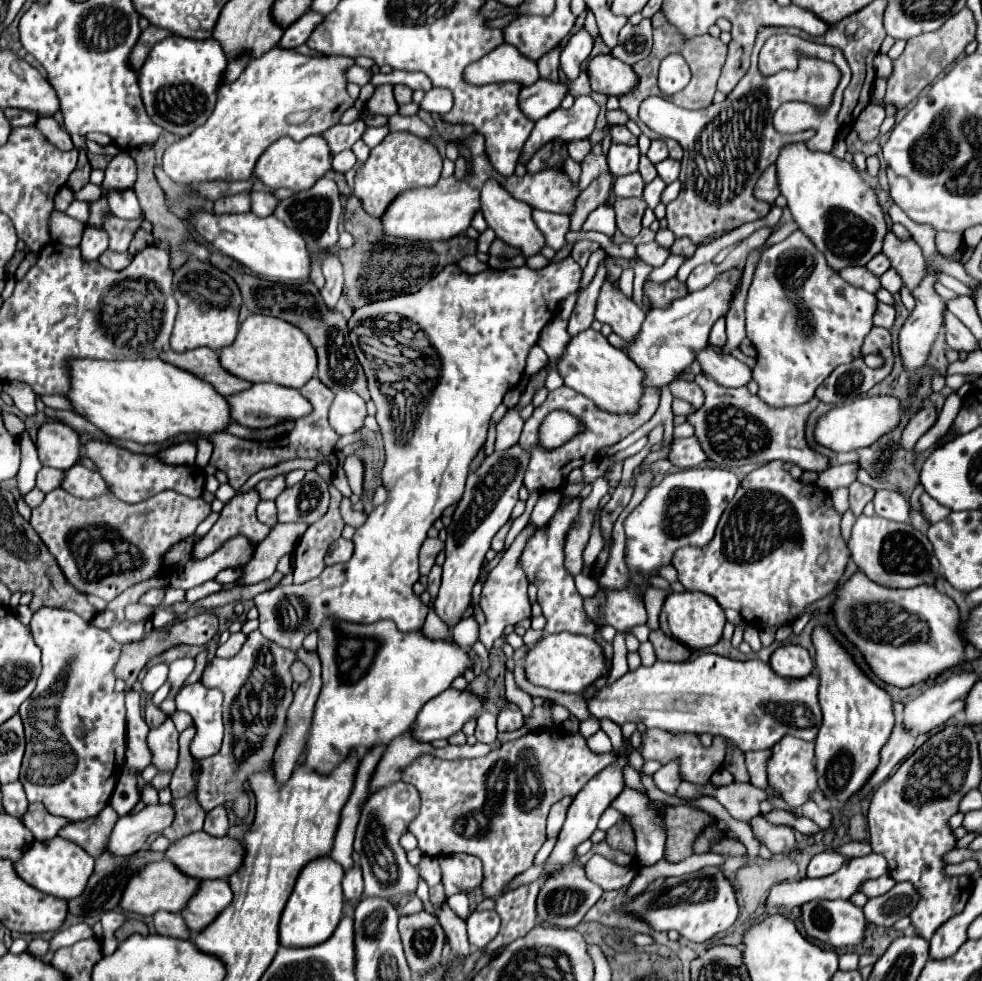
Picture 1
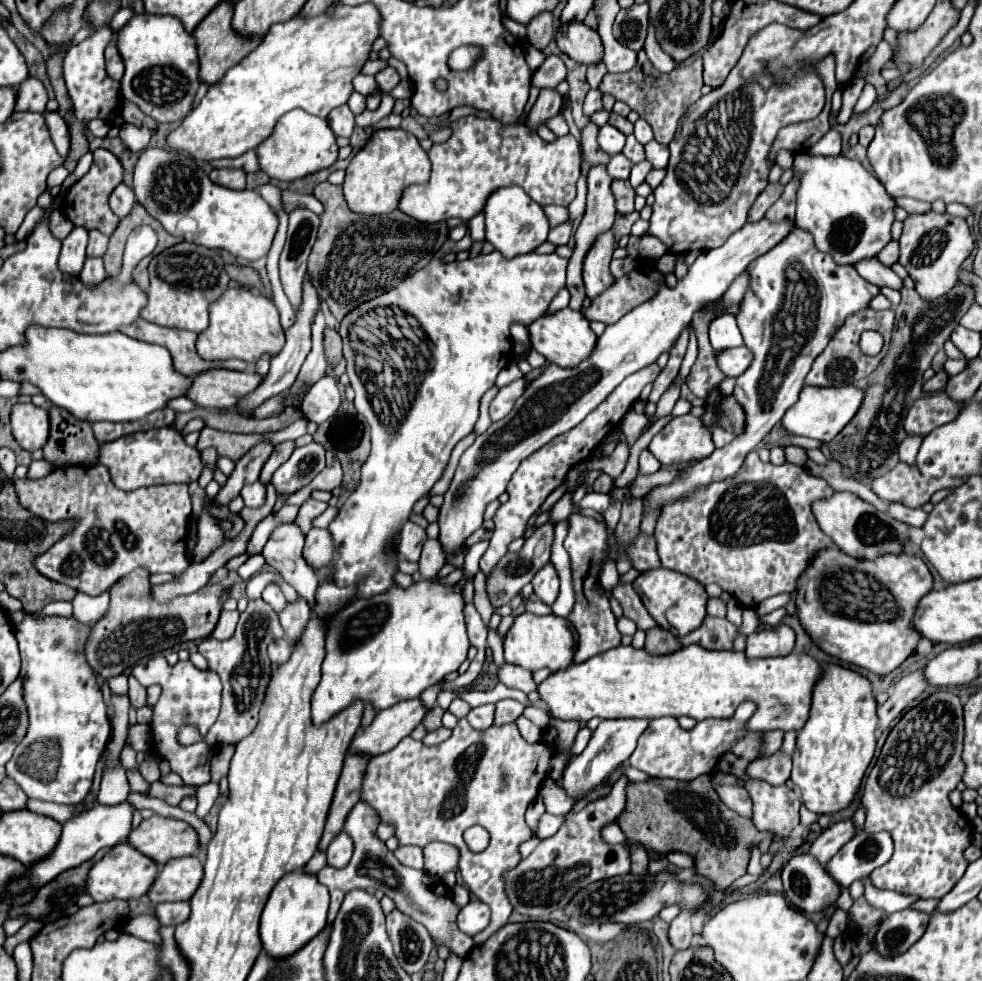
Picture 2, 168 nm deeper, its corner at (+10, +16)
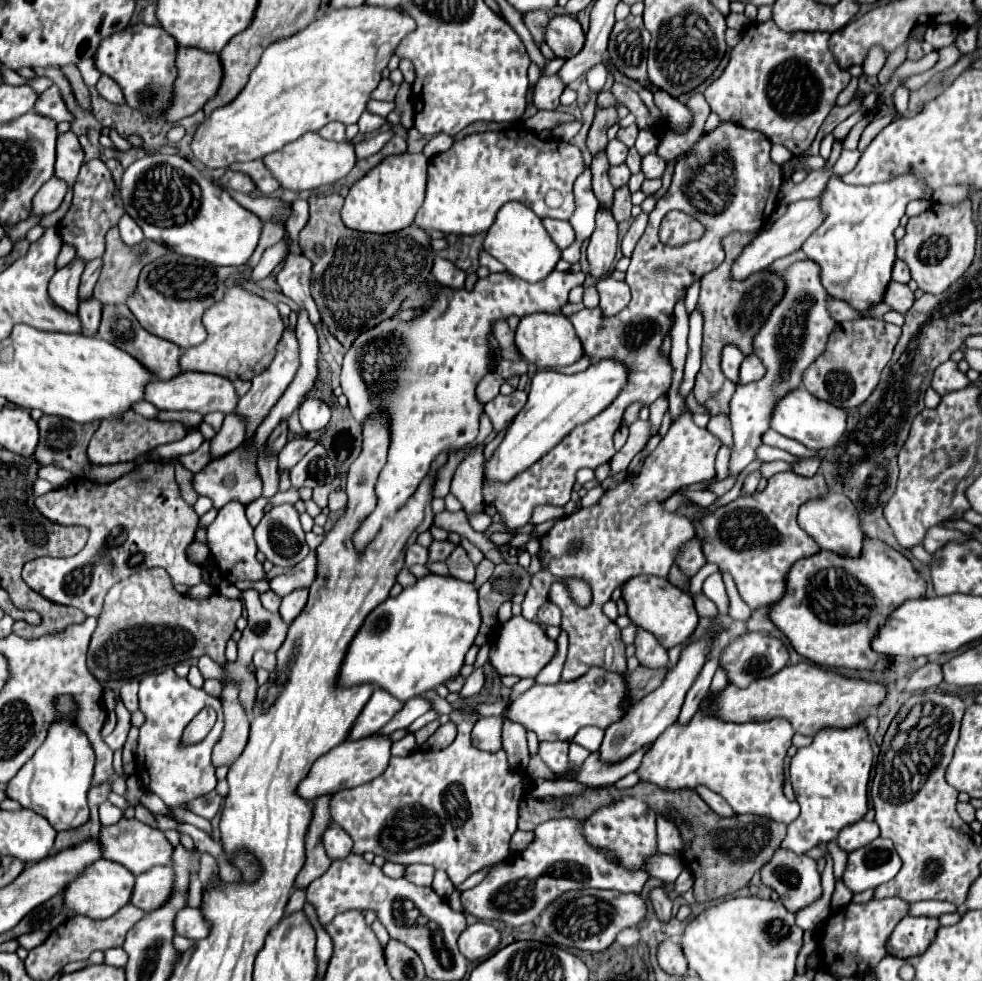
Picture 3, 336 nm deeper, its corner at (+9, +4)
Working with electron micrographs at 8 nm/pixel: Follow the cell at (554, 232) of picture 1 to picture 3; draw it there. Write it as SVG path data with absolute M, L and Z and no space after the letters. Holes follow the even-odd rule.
M544 218L544 228L548 230L550 238L554 240L554 244L564 250L568 248L568 244L572 244L572 224L568 224L566 220L554 220L554 218Z

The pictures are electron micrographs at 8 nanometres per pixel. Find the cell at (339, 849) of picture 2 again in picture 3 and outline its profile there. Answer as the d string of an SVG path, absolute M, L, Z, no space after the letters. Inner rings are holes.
M332 824L324 836L324 846L326 846L326 852L332 860L344 860L350 852L352 852L352 838L338 826L338 824Z

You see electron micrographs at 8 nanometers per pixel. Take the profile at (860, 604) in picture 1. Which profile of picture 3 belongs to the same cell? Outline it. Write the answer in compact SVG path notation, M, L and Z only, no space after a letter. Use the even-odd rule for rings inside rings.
M868 540L860 558L844 558L836 556L834 552L820 550L806 560L798 560L788 574L788 592L772 606L770 618L788 636L798 654L820 666L884 672L890 668L892 658L872 650L872 636L880 632L880 624L884 624L884 620L888 620L888 616L892 616L892 612L904 604L904 600L922 598L924 594L926 580L904 554L896 552L880 540Z

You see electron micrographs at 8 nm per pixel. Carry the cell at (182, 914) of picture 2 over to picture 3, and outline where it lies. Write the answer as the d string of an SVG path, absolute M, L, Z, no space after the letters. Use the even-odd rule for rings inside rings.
M184 906L182 910L178 910L176 918L174 918L174 930L178 936L184 938L192 938L192 940L200 940L208 936L210 926L206 924L204 916L200 914L200 910Z

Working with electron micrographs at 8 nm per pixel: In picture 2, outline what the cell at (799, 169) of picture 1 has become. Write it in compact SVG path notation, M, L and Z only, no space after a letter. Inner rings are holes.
M795 154L793 166L795 174L801 174L795 222L811 232L821 252L831 254L837 264L857 264L865 258L875 258L891 242L895 198L857 160L847 156Z

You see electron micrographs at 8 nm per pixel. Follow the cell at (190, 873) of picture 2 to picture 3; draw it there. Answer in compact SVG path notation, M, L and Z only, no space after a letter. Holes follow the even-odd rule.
M156 866L136 878L134 894L132 894L132 904L138 906L140 910L154 912L160 908L166 900L172 898L172 888L174 888L174 878L176 874L172 872L170 866Z

